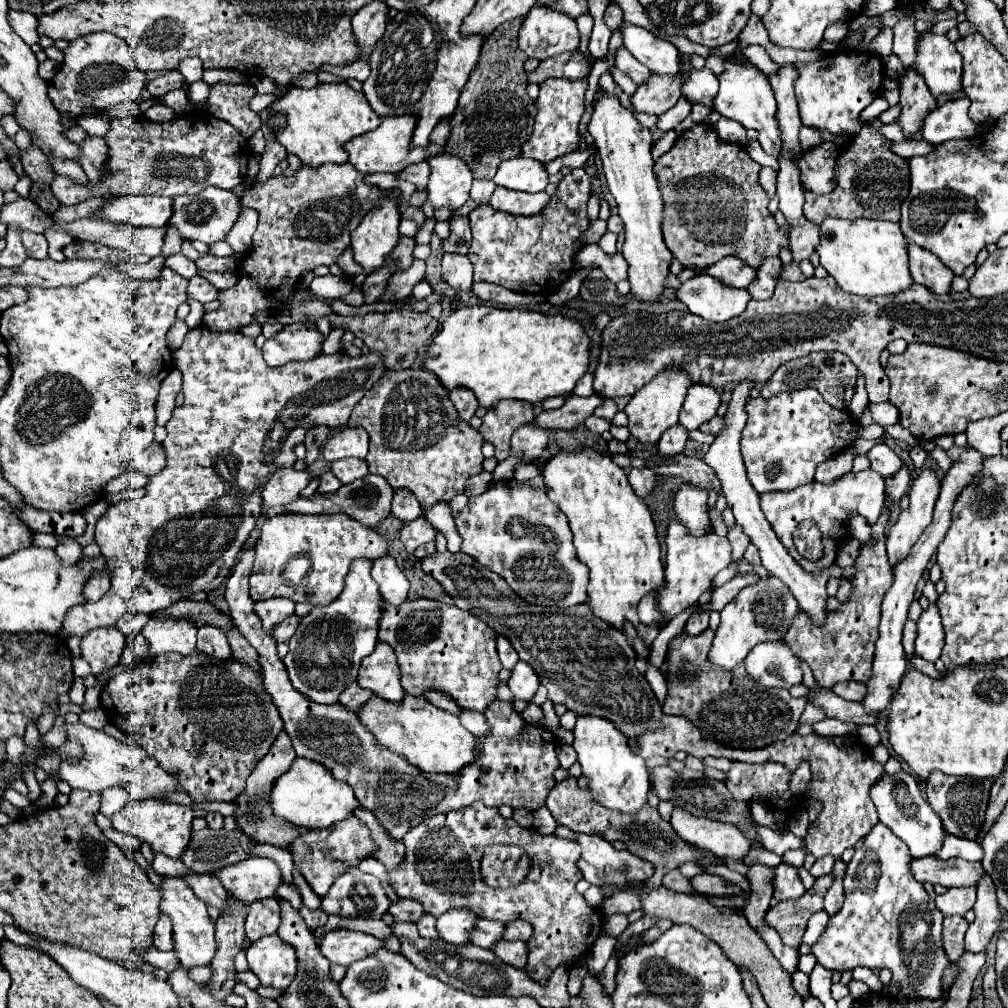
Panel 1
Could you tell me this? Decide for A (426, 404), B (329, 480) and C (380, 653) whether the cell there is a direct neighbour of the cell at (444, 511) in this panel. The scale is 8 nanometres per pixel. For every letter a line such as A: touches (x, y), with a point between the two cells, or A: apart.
A: touches (435, 503)
B: apart
C: apart

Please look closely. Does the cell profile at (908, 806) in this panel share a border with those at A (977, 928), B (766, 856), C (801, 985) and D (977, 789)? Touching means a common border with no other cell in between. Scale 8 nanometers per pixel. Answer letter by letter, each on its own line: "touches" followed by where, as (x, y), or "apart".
A: apart
B: apart
C: apart
D: touches (937, 814)

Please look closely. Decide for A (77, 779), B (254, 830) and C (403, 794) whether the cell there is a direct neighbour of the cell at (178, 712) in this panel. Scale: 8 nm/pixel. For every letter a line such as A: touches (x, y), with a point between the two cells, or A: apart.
A: touches (161, 765)
B: touches (255, 765)
C: touches (273, 702)

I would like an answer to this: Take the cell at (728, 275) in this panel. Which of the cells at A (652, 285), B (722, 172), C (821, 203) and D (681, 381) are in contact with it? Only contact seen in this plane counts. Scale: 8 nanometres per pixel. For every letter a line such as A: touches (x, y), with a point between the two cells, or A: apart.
A: apart
B: touches (735, 257)
C: apart
D: apart

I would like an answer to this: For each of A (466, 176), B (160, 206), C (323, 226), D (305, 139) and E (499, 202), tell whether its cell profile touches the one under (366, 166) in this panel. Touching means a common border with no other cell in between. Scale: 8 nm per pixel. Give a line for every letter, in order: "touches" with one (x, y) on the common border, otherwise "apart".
A: touches (434, 155)
B: apart
C: touches (355, 168)
D: touches (358, 135)
E: apart

